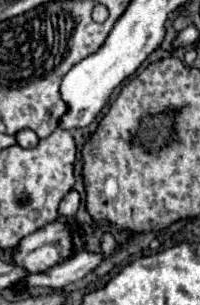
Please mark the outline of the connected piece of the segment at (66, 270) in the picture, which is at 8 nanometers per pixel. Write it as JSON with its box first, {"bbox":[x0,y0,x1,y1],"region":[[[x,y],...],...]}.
{"bbox":[26,250,106,288],"region":[[[82,250],[76,256],[72,256],[70,260],[50,268],[48,272],[42,274],[32,274],[26,276],[28,286],[50,286],[50,288],[64,288],[70,282],[76,282],[80,278],[84,278],[88,272],[96,270],[102,262],[104,262],[106,254],[104,252],[88,252]]]}

